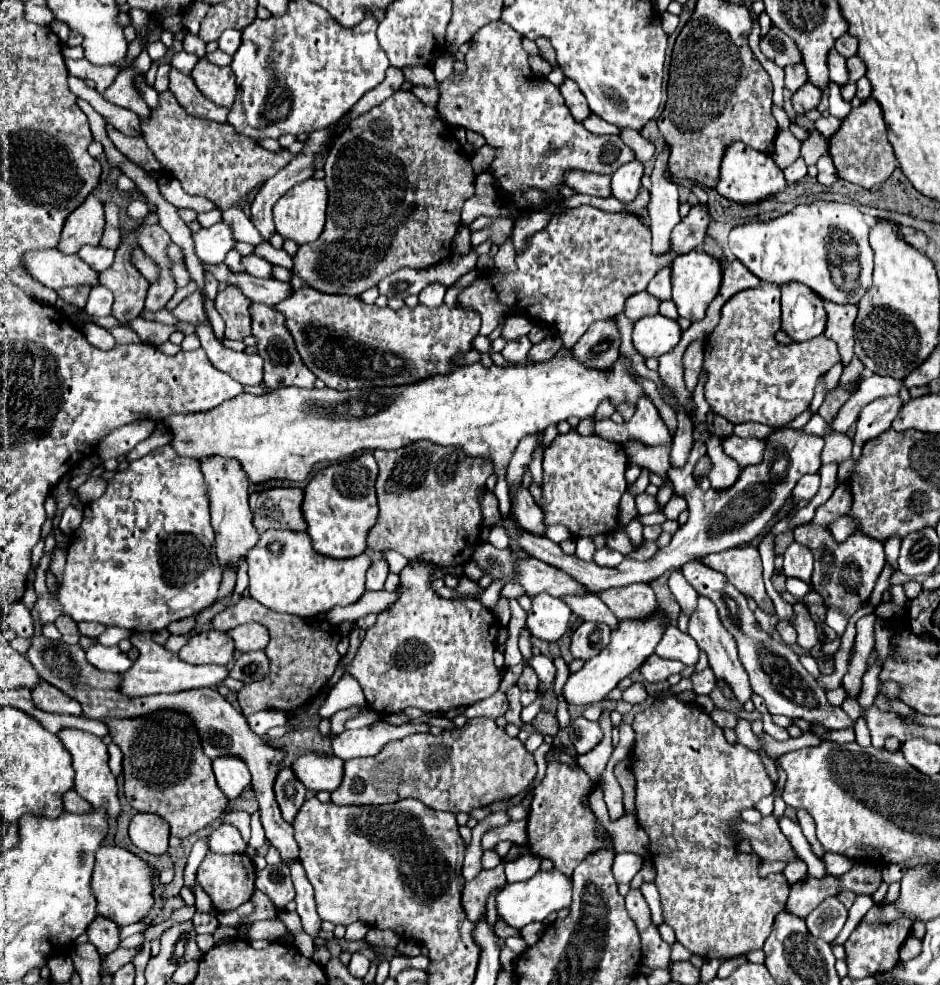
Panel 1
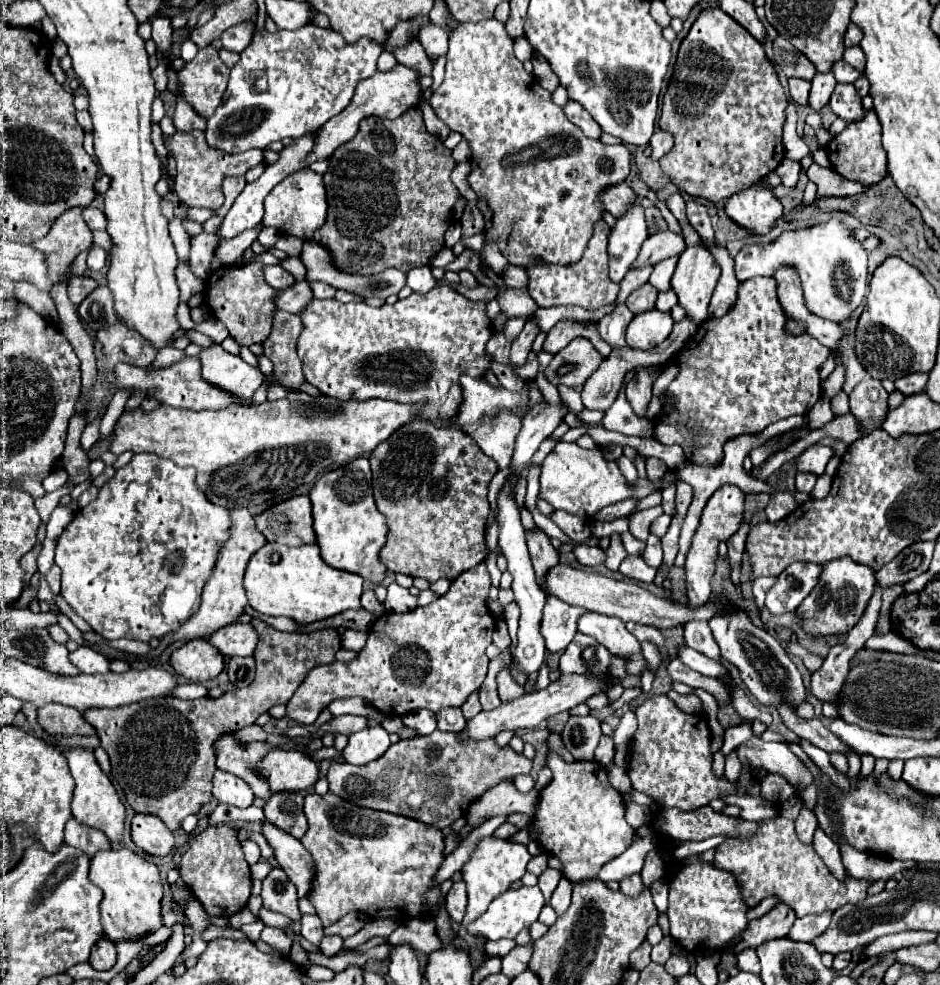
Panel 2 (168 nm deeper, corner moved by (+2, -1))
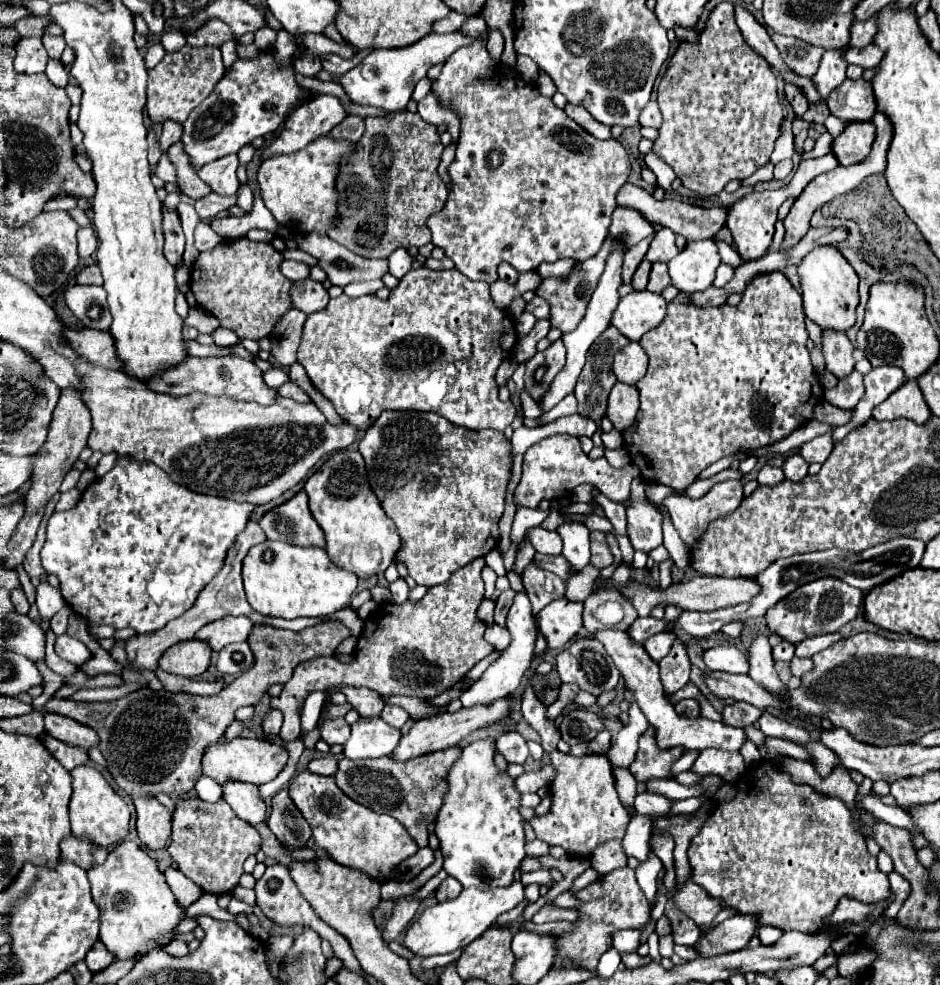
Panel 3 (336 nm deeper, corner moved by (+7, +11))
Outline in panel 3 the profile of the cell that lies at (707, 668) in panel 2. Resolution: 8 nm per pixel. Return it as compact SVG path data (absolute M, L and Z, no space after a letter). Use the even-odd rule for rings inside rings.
M717 645L703 653L703 661L711 671L727 671L727 673L747 673L749 663L745 655L735 647Z

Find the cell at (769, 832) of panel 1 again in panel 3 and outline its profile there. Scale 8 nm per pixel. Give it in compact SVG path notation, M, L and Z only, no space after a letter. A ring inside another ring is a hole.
M641 793L635 797L635 811L641 815L651 815L651 817L667 817L671 815L673 801L667 799L665 795L659 793Z

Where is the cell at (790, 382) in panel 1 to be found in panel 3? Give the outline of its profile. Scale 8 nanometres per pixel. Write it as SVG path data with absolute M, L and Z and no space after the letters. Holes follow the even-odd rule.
M759 273L757 277L753 277L749 281L749 287L743 291L741 303L735 307L731 307L727 303L721 307L695 307L695 305L689 305L685 297L689 297L689 295L679 293L675 297L675 301L671 301L667 305L667 315L661 321L661 325L651 329L649 333L645 333L645 337L639 341L649 357L649 369L647 369L647 375L637 383L637 389L641 395L641 407L635 417L635 423L623 431L623 441L625 441L623 445L629 451L631 461L635 465L639 465L643 479L647 483L669 485L675 491L683 491L685 487L689 487L705 467L719 461L721 457L727 457L741 449L759 449L759 447L771 445L771 443L787 437L791 431L795 431L803 423L811 421L813 407L823 401L823 387L819 383L819 375L815 373L811 359L809 359L809 351L805 347L809 333L805 329L805 313L803 313L803 305L801 305L801 295L797 289L793 289L793 285L787 281L787 277L783 273Z

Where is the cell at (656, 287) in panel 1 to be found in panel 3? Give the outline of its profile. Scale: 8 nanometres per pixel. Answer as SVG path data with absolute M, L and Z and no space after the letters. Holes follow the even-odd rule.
M659 229L651 241L651 247L647 251L649 263L669 263L679 253L675 245L675 233L671 229Z

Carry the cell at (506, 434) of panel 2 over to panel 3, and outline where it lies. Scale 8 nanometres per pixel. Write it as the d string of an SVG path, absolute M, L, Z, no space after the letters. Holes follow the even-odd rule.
M421 267L409 271L385 301L375 295L341 295L331 299L323 311L307 315L297 361L305 367L311 383L333 403L335 411L359 429L367 429L387 409L413 409L433 411L473 431L505 431L517 409L497 397L495 371L511 355L515 343L515 325L505 311L493 305L487 283L469 281L457 269L431 271Z

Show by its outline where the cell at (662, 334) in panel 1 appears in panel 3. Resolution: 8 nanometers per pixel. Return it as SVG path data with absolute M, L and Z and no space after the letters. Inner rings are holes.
M633 291L621 297L611 323L631 341L639 341L649 329L655 329L665 317L665 299L651 291Z

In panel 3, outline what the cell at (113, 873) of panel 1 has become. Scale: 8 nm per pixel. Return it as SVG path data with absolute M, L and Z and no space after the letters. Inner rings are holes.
M123 841L115 845L105 863L93 865L87 871L93 901L101 911L101 933L99 939L119 959L147 953L165 939L169 943L175 935L175 925L181 921L183 909L175 903L175 897L165 883L163 873L135 841Z

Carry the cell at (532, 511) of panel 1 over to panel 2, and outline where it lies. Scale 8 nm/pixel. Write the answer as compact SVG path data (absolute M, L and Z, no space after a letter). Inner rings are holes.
M540 529L528 533L526 543L528 543L528 553L532 557L532 567L534 567L534 573L536 573L536 581L542 587L548 569L552 569L554 565L560 563L558 551L552 547L550 537Z

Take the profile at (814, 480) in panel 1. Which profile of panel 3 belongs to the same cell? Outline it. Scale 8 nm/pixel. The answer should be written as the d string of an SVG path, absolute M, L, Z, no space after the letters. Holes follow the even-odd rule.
M799 453L787 457L783 463L783 471L789 481L801 481L807 475L807 467L809 467L809 463Z

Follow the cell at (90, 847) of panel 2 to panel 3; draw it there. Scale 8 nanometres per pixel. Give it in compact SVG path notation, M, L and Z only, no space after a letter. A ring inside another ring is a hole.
M67 835L61 841L61 857L77 863L83 869L89 869L95 863L103 863L107 857L107 849L101 849L101 845L93 845L91 841L81 841L79 837Z

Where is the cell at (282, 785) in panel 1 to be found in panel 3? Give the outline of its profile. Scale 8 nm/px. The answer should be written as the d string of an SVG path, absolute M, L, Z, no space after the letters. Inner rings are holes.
M281 789L273 797L267 825L277 835L277 839L287 843L289 847L305 847L311 839L311 829L301 811L293 805L287 789Z

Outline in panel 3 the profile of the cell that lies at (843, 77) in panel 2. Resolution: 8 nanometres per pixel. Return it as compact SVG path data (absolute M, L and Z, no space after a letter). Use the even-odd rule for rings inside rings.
M867 45L867 47L863 47L863 49L853 49L853 47L849 47L849 49L843 53L843 57L845 57L845 61L847 61L849 65L859 65L859 67L863 67L863 69L873 69L873 67L881 61L883 51L877 49L875 45Z

